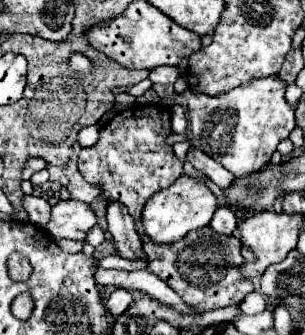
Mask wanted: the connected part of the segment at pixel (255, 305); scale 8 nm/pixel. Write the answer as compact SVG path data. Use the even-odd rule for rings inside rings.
M250 293L240 303L240 311L242 313L260 313L264 309L266 309L266 299L264 299L262 293Z

